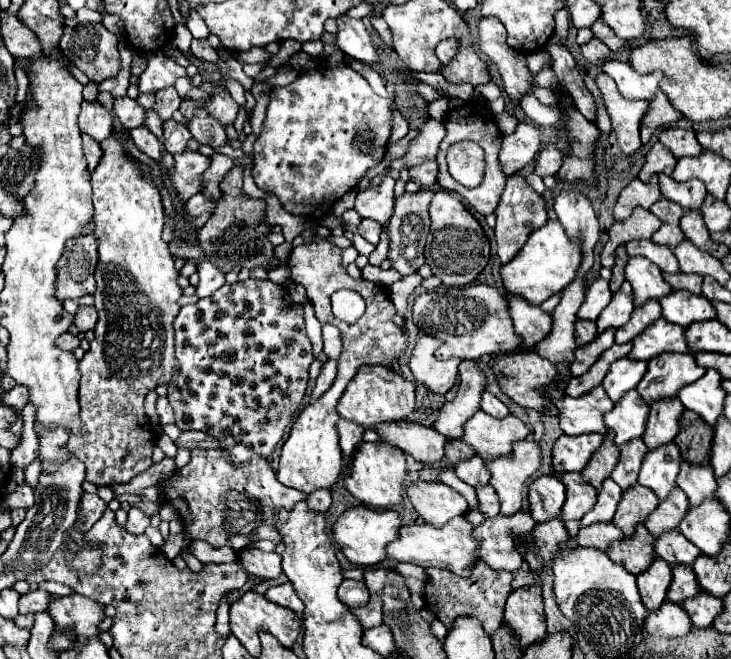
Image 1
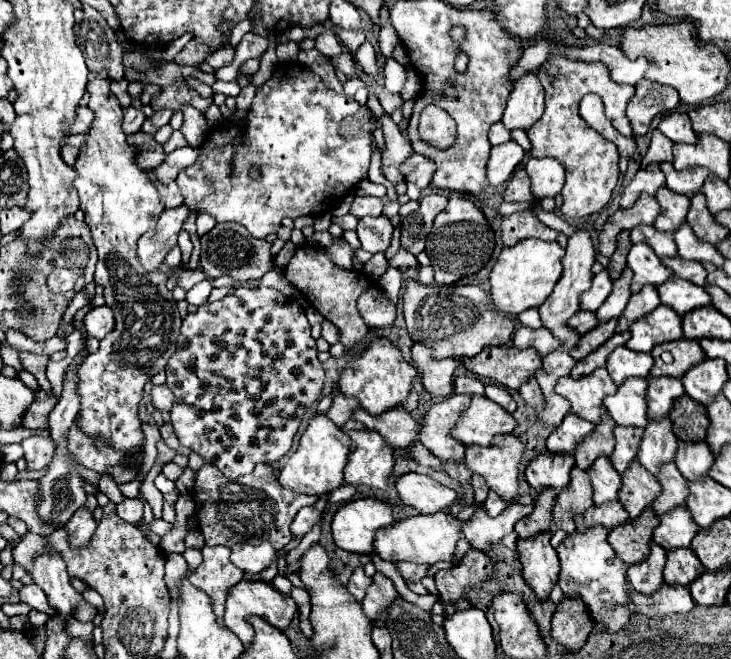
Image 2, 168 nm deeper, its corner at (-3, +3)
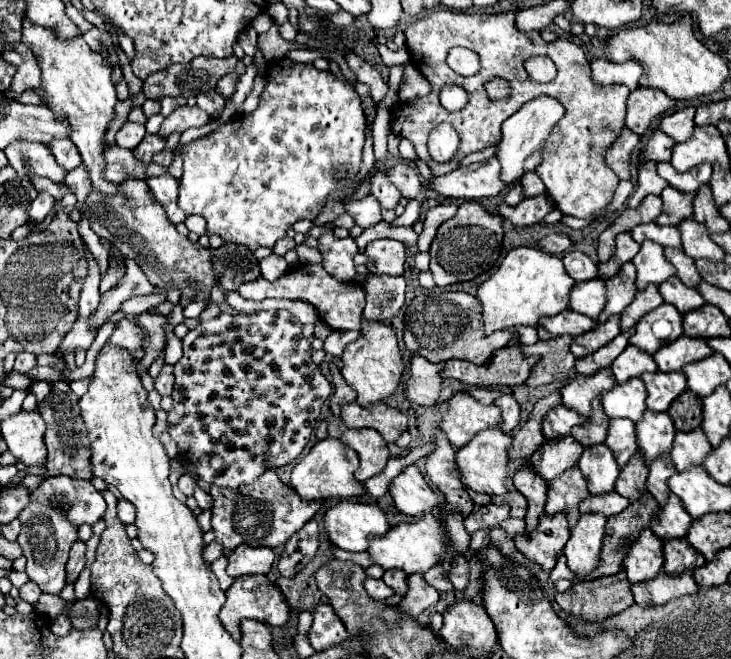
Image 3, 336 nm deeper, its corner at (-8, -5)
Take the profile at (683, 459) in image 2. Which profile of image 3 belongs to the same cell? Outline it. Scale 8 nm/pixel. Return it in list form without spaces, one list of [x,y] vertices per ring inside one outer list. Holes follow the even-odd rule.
[[[701,430],[699,432],[677,432],[673,440],[671,460],[677,472],[685,472],[691,466],[701,466],[709,452],[711,452],[711,444]]]

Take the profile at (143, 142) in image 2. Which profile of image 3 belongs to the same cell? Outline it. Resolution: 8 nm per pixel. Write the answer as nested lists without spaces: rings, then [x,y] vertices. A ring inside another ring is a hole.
[[[111,146],[107,150],[107,180],[111,182],[123,182],[127,178],[135,180],[147,180],[147,164],[137,160],[133,150]]]

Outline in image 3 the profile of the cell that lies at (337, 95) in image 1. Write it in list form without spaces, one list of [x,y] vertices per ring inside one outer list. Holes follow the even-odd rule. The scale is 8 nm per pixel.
[[[287,58],[273,60],[267,66],[269,66],[267,78],[265,78],[267,86],[265,86],[265,92],[261,96],[257,110],[251,112],[251,114],[245,114],[245,116],[237,116],[237,118],[229,120],[223,128],[191,142],[183,152],[183,176],[181,176],[181,186],[179,186],[179,206],[187,216],[189,214],[203,216],[207,220],[207,232],[209,234],[219,234],[223,240],[245,244],[251,250],[257,250],[261,246],[273,246],[277,240],[281,240],[287,234],[287,230],[297,220],[303,220],[303,218],[315,220],[321,214],[321,210],[325,208],[331,192],[345,190],[355,182],[355,176],[359,174],[361,164],[363,164],[363,144],[365,144],[365,124],[367,124],[363,108],[361,108],[359,94],[349,84],[337,80],[331,72],[321,72],[313,64],[297,64],[297,62],[291,62]],[[339,170],[347,172],[347,176],[341,178],[341,180],[335,178],[335,172],[339,172]]]

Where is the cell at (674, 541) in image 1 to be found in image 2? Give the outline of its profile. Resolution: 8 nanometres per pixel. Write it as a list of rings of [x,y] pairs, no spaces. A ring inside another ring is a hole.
[[[682,506],[674,508],[674,512],[666,512],[666,516],[660,516],[660,524],[654,530],[652,540],[666,550],[688,548],[696,532],[698,524],[694,524],[690,512],[686,512],[686,506]]]

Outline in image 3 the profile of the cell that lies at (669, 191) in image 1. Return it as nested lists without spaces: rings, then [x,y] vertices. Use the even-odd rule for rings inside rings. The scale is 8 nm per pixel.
[[[663,162],[663,164],[657,164],[657,172],[673,188],[679,188],[681,192],[697,192],[701,186],[709,184],[709,178],[711,178],[711,166],[709,164],[699,164],[699,166],[681,174],[669,162]]]

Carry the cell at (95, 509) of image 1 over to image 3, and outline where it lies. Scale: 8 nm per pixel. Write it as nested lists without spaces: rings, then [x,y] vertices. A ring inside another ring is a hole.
[[[75,540],[71,552],[69,552],[69,562],[67,562],[67,582],[75,582],[79,572],[85,568],[85,552],[87,546],[83,540]]]

